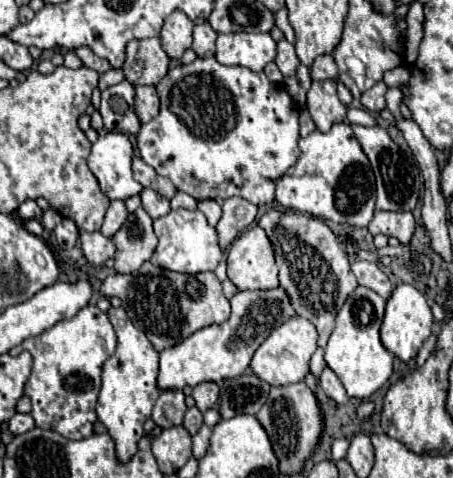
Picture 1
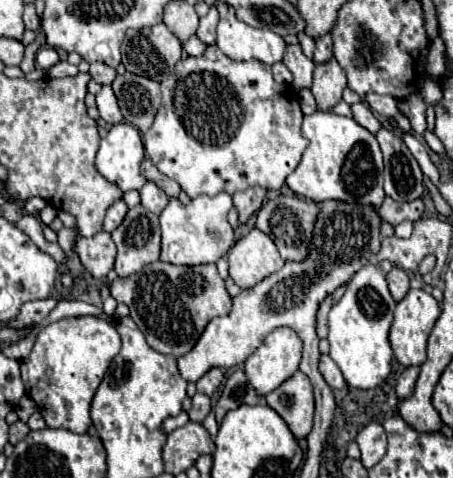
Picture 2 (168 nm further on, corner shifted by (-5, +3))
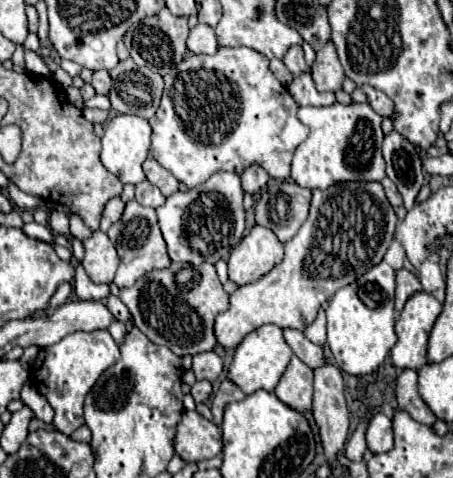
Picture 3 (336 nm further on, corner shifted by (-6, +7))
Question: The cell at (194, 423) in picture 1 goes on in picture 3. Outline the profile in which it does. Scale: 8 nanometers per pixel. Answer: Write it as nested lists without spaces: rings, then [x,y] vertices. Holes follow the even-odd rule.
[[[196,381],[192,385],[192,397],[196,403],[206,403],[212,393],[212,385],[208,381]]]

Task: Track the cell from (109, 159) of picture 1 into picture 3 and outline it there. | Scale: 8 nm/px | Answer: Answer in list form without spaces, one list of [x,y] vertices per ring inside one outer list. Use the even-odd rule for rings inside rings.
[[[116,115],[108,125],[106,125],[106,133],[102,137],[102,163],[104,167],[114,173],[122,183],[132,183],[138,185],[140,181],[144,181],[144,171],[142,171],[142,163],[148,157],[148,149],[150,149],[150,125],[146,119],[140,119],[136,115]]]

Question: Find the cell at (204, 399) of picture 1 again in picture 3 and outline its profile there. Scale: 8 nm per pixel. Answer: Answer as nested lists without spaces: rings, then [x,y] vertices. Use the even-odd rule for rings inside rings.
[[[214,351],[198,353],[198,355],[194,355],[192,371],[194,371],[194,375],[196,375],[198,381],[202,381],[202,379],[214,381],[214,379],[218,379],[220,373],[222,373],[222,359],[220,359],[220,355],[216,355]]]

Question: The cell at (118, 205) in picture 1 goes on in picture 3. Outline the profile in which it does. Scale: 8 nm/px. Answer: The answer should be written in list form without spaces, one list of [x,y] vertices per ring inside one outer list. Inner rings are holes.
[[[112,197],[106,207],[104,207],[104,213],[102,213],[102,223],[100,223],[100,231],[108,231],[110,225],[114,225],[116,221],[120,221],[122,217],[122,211],[124,211],[124,203],[120,197]]]

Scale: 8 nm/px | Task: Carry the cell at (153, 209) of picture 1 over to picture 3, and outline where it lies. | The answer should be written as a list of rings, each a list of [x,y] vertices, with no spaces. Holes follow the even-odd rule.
[[[142,181],[136,185],[136,201],[144,207],[158,209],[160,205],[164,205],[166,197],[160,193],[160,189],[156,189],[156,185],[152,185],[150,181]]]

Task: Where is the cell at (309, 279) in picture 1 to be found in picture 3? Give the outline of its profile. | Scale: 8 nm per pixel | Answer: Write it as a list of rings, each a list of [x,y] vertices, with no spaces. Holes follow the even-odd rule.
[[[278,183],[266,189],[266,195],[256,203],[256,223],[268,227],[276,237],[290,241],[308,217],[312,191],[296,183]]]

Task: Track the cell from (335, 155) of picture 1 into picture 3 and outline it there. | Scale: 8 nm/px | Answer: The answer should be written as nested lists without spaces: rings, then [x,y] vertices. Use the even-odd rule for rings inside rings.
[[[366,103],[330,107],[300,107],[298,119],[310,129],[292,159],[292,179],[306,189],[328,189],[340,181],[382,181],[382,117]]]

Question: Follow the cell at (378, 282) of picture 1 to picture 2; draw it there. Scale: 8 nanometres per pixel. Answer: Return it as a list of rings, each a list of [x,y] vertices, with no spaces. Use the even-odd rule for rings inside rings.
[[[393,267],[391,269],[391,273],[387,275],[387,283],[389,283],[391,295],[393,295],[395,301],[401,301],[407,295],[407,291],[411,289],[409,275],[403,269],[399,269],[399,267]]]

